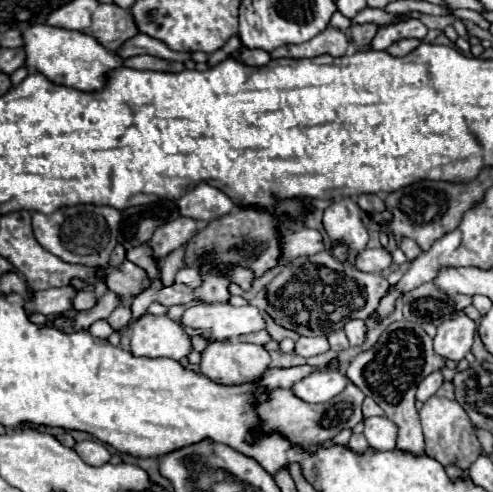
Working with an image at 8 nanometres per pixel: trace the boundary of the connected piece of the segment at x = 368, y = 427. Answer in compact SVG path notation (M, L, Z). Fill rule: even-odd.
M386 416L370 418L370 420L364 420L364 436L372 448L392 450L398 438L398 426Z

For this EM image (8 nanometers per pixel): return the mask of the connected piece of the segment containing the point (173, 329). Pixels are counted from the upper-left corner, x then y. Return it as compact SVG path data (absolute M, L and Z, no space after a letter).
M142 316L132 326L130 352L146 358L172 358L180 360L192 350L190 336L184 332L182 324L162 316Z

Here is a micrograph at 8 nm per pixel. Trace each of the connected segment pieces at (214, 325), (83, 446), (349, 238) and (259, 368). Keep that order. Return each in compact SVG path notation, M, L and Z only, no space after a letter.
M218 302L186 308L182 322L190 328L208 328L212 338L238 338L266 328L264 312L250 304L232 306Z
M86 440L86 442L78 442L74 446L74 450L78 452L78 456L82 456L82 460L90 466L102 466L106 462L110 462L110 452L108 448L98 442L98 440Z
M354 198L334 200L324 210L324 230L332 240L346 244L350 252L366 248L368 232L362 224L362 210Z
M214 340L200 360L200 372L224 384L256 380L268 366L270 356L264 346L240 340Z

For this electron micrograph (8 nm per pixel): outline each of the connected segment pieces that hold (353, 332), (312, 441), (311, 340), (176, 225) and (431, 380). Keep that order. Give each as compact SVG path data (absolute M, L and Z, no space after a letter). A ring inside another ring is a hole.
M348 320L346 326L344 326L344 332L346 332L346 336L348 336L352 346L360 346L364 342L364 338L366 338L362 320Z
M348 384L338 396L324 404L308 404L292 390L278 390L268 404L258 406L258 414L262 420L262 432L282 432L294 444L316 446L332 440L342 428L354 428L362 422L362 402L364 394L354 384Z
M300 336L296 342L294 352L298 356L316 356L328 350L326 336Z
M180 216L176 220L172 220L172 222L162 224L154 232L154 236L152 236L152 240L148 244L152 246L154 256L164 260L172 250L176 250L178 246L188 242L196 234L196 230L198 230L198 222L196 220Z
M432 372L430 376L426 376L426 378L420 382L416 398L418 398L420 402L426 402L428 398L432 398L432 396L438 392L438 388L442 386L442 382L444 382L442 372Z

